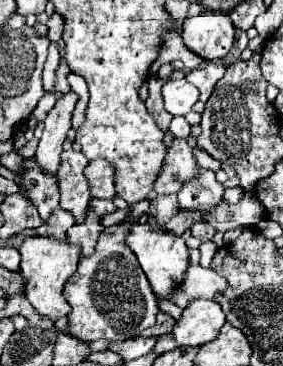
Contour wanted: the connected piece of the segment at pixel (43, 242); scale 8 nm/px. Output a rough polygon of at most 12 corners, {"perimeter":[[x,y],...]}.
{"perimeter":[[40,235],[20,245],[26,299],[52,321],[80,247]]}

